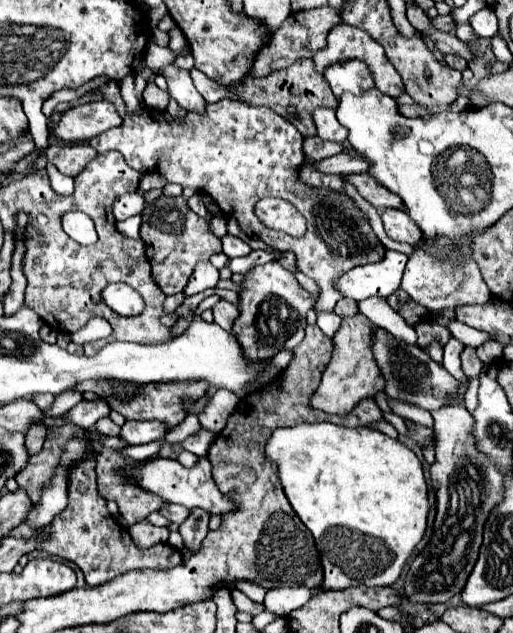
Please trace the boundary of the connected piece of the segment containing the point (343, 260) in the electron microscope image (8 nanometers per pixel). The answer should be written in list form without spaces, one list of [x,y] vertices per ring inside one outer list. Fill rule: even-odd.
[[[115,81],[99,91],[105,95],[105,101],[111,101],[117,111],[121,111],[123,125],[93,137],[91,145],[99,153],[111,149],[119,151],[127,165],[141,173],[159,173],[169,183],[195,187],[201,193],[211,195],[225,215],[237,219],[247,237],[261,239],[273,249],[295,253],[299,271],[321,287],[321,301],[314,306],[314,311],[331,311],[341,299],[341,295],[333,291],[333,279],[337,279],[337,275],[343,275],[357,265],[377,263],[385,257],[385,247],[373,233],[369,217],[351,197],[333,191],[331,199],[329,189],[311,189],[299,181],[299,169],[305,159],[301,133],[269,107],[221,99],[217,103],[207,103],[203,115],[191,113],[189,125],[187,117],[173,119],[167,113],[157,113],[147,107],[129,115]],[[263,197],[283,197],[293,203],[307,219],[307,233],[303,237],[291,237],[267,229],[255,215],[255,203]]]

